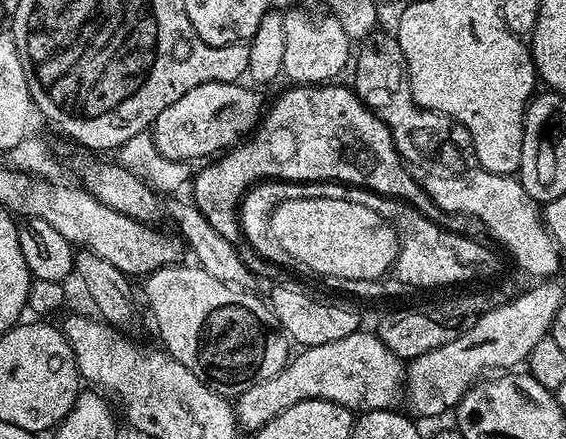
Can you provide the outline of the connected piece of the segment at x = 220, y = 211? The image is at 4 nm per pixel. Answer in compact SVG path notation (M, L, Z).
M291 85L288 86L288 91L283 91L275 99L275 104L270 104L269 113L264 114L260 124L255 128L253 134L244 139L242 143L237 146L232 147L220 154L218 157L212 158L210 162L206 165L208 167L203 167L199 172L194 172L193 182L190 184L191 191L195 196L193 196L193 202L195 208L203 214L205 221L209 221L209 225L213 229L217 229L217 233L221 233L221 237L225 237L225 241L230 243L238 244L241 239L241 228L240 228L240 203L243 202L244 195L251 190L254 185L264 182L266 180L287 180L290 183L313 183L313 182L331 182L331 183L343 183L350 184L353 187L364 187L370 191L375 191L379 195L398 197L403 200L403 202L408 203L410 207L416 207L419 212L422 213L429 221L433 221L439 227L444 227L446 231L457 231L462 232L464 230L463 223L464 220L460 218L458 214L448 213L442 211L442 209L436 205L435 200L428 188L424 186L422 182L415 183L415 179L410 175L407 170L409 170L408 164L399 157L399 150L395 147L395 142L391 136L390 129L384 125L377 118L374 113L368 109L361 100L359 96L355 94L354 90L350 86L347 87L335 87L339 85Z

